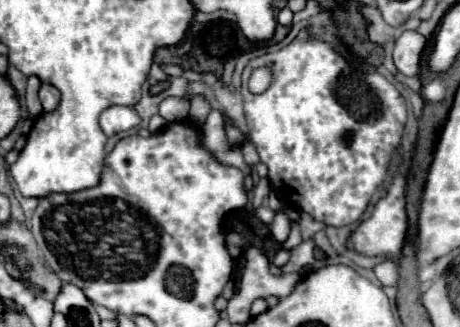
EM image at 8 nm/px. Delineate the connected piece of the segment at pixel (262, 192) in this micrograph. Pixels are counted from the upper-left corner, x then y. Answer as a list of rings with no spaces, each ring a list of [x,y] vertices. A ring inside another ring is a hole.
[[[260,178],[258,186],[254,188],[254,198],[252,198],[254,206],[258,208],[258,206],[262,204],[262,200],[264,200],[268,194],[270,194],[270,180],[268,180],[268,178]]]

